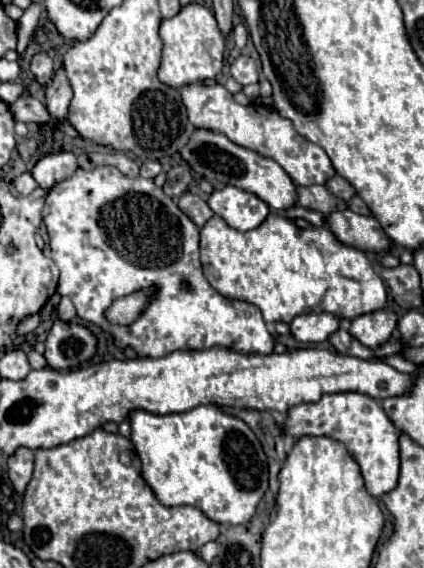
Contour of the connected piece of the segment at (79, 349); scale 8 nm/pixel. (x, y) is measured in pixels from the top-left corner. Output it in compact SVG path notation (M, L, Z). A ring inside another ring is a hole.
M56 320L48 332L44 358L54 370L70 370L90 360L96 352L96 338L88 328Z

